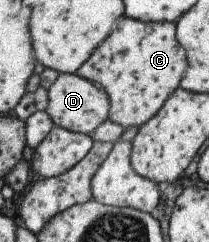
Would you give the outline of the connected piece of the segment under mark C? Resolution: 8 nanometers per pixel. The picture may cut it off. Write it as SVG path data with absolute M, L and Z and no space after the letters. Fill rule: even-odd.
M122 16L116 28L101 42L77 70L106 91L111 107L109 120L125 129L141 127L162 108L180 87L187 67L187 52L178 42L175 23L146 22Z

